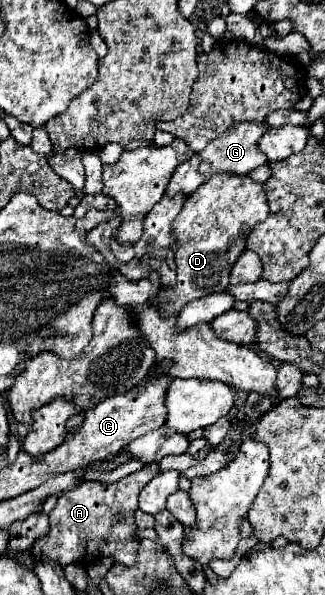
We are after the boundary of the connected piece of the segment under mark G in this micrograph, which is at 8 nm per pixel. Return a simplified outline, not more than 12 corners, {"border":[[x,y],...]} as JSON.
{"border":[[235,123],[181,163],[165,195],[265,165],[267,123]]}

